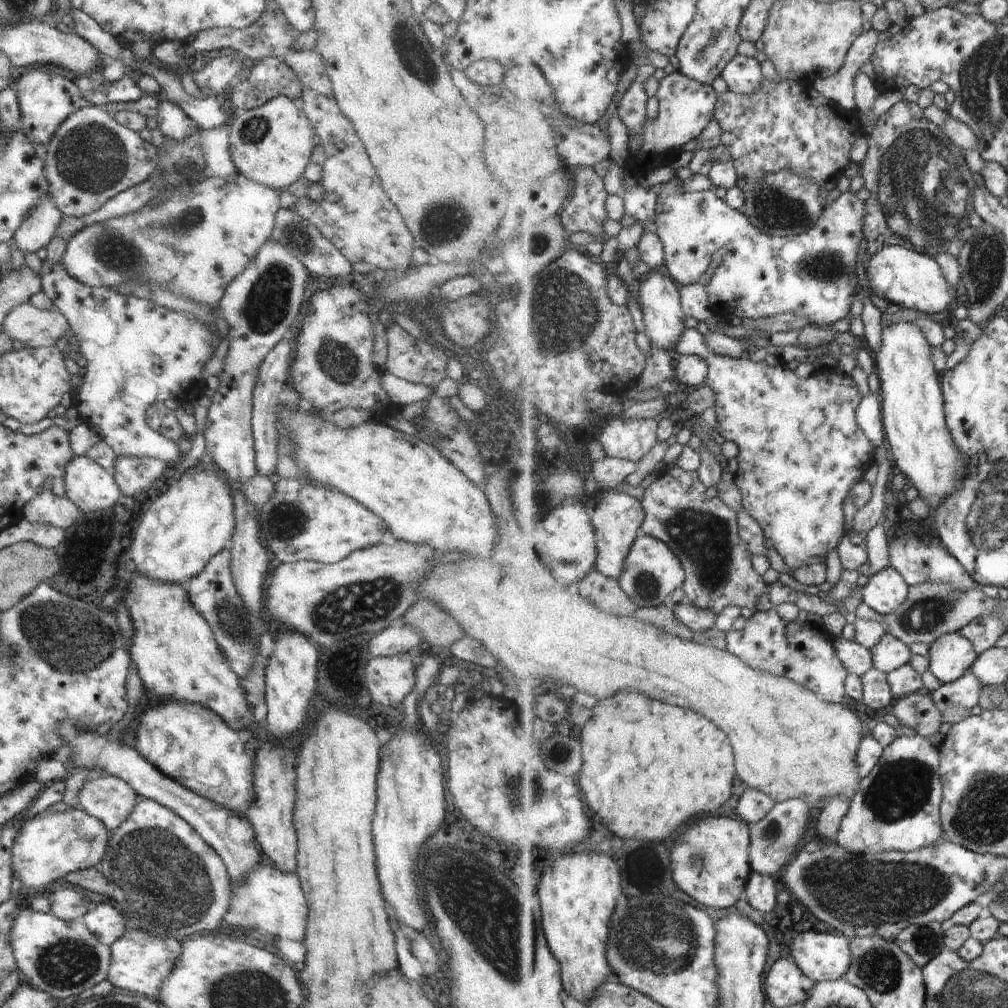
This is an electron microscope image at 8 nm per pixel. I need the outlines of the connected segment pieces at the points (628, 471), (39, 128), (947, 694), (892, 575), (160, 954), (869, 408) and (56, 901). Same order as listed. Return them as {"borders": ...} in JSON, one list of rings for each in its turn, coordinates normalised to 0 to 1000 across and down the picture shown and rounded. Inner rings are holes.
{"borders":[[[[602,451],[599,456],[589,458],[587,468],[597,484],[612,485],[615,480],[624,478],[624,472],[632,466],[633,458]]],[[[45,66],[31,67],[26,73],[21,75],[13,86],[18,96],[18,103],[21,113],[21,125],[24,135],[35,143],[48,143],[52,139],[52,135],[56,133],[56,129],[60,127],[60,123],[69,115],[73,113],[75,109],[79,107],[85,107],[85,105],[91,105],[90,102],[77,91],[75,83],[62,75],[62,73],[56,73],[54,67],[47,69]]],[[[959,668],[952,675],[937,679],[925,688],[929,698],[937,708],[937,717],[946,720],[958,714],[962,706],[972,698],[976,682],[974,675]]],[[[881,562],[865,571],[861,581],[855,585],[855,593],[873,609],[885,609],[900,597],[903,585],[904,581],[893,565]]],[[[125,922],[123,929],[117,931],[109,938],[109,958],[106,962],[106,972],[119,982],[133,987],[144,987],[157,992],[159,976],[167,970],[177,948],[181,944],[181,935],[171,931],[161,931],[141,922]]],[[[873,389],[861,390],[856,396],[851,409],[851,419],[861,430],[867,442],[875,444],[879,438],[879,424],[876,412],[876,398]]],[[[60,881],[46,888],[50,905],[63,915],[78,914],[88,904],[91,896],[73,881]]]]}

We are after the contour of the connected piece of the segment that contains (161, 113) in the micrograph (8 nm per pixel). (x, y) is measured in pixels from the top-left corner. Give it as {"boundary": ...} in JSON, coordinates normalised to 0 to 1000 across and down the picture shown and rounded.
{"boundary":[[[167,98],[158,100],[156,126],[164,136],[180,140],[197,128],[194,119],[190,119],[178,105]]]}

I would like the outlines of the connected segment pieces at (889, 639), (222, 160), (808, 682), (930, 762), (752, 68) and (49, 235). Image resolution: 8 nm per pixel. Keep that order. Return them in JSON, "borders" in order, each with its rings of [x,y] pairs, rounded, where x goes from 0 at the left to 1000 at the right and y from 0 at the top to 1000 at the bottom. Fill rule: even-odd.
{"borders":[[[[880,627],[875,637],[866,643],[868,662],[881,669],[901,659],[905,651],[905,643],[883,627]]],[[[224,123],[210,129],[199,129],[200,141],[198,149],[202,153],[202,159],[208,169],[207,175],[228,179],[234,171],[234,165],[228,155],[228,137],[224,131]]],[[[767,601],[754,603],[737,625],[729,623],[721,628],[722,645],[740,655],[746,663],[768,671],[784,673],[811,687],[822,697],[838,697],[842,665],[829,645],[826,632],[815,623],[800,617],[794,626],[782,631],[782,615],[778,615]]],[[[911,727],[909,730],[892,730],[889,736],[878,742],[877,750],[867,766],[854,776],[843,806],[837,812],[832,836],[847,847],[858,848],[885,844],[907,845],[919,839],[927,839],[937,828],[935,810],[937,775],[934,762],[933,743],[922,732]]],[[[732,54],[716,71],[716,77],[722,87],[732,93],[748,93],[756,87],[760,73],[756,71],[756,63],[750,57]]],[[[48,188],[46,194],[40,198],[40,202],[30,208],[30,212],[17,226],[14,232],[16,246],[24,252],[47,246],[60,224],[60,218],[62,218],[62,212],[56,206],[52,192]]]]}

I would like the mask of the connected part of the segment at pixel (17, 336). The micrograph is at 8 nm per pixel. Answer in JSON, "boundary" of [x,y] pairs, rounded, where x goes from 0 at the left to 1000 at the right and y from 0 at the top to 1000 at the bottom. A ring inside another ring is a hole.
{"boundary":[[[29,300],[12,306],[3,319],[3,327],[10,337],[20,337],[25,343],[56,343],[60,335],[66,335],[69,321],[58,306],[44,308]]]}

